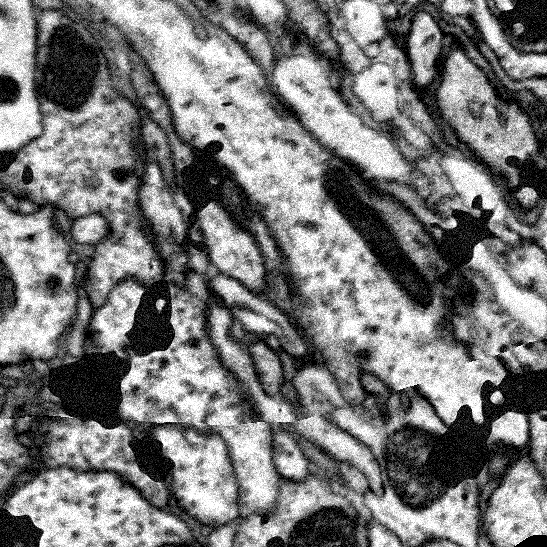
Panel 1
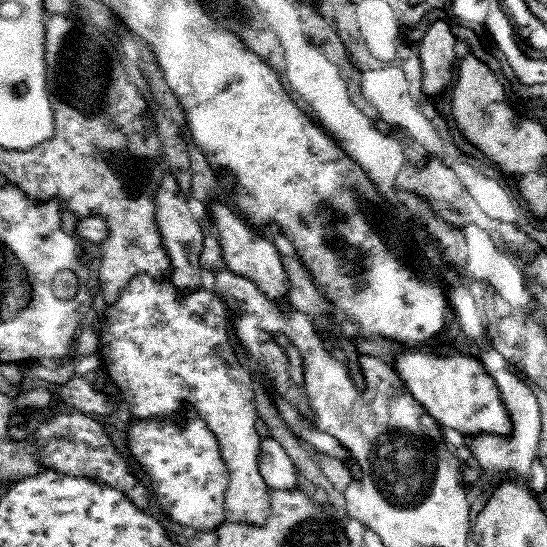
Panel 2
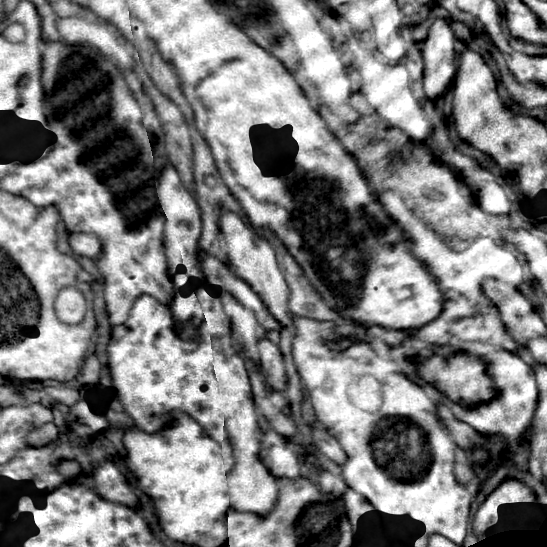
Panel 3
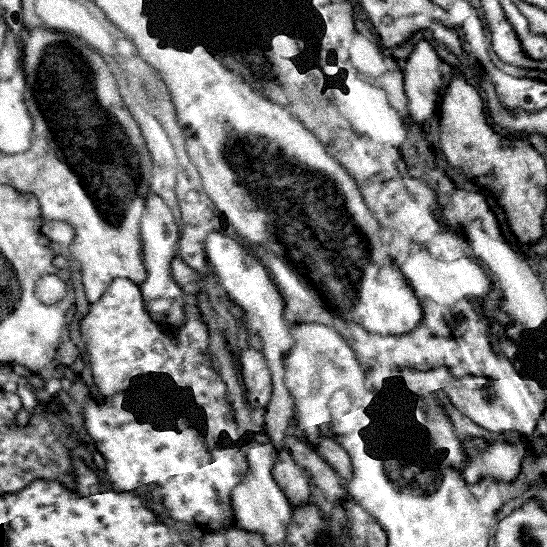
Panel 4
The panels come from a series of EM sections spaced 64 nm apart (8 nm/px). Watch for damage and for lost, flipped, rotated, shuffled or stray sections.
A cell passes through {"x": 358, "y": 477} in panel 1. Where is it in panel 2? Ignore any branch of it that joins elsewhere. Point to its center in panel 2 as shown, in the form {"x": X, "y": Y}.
{"x": 334, "y": 470}

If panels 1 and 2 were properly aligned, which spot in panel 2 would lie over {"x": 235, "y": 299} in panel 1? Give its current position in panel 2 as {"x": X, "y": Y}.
{"x": 248, "y": 297}

